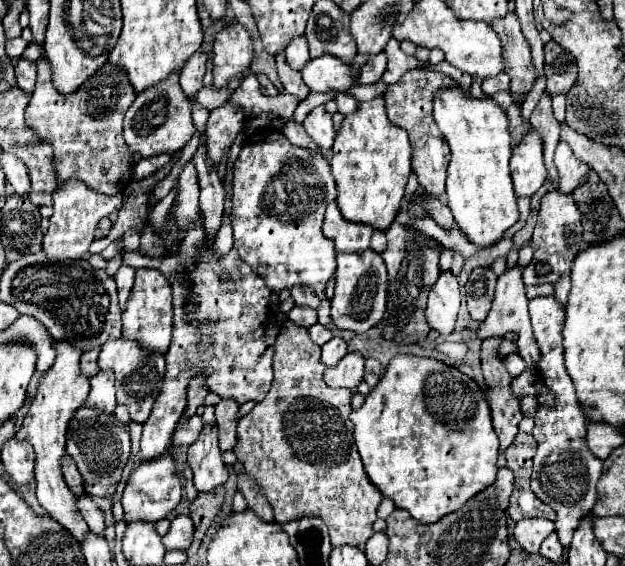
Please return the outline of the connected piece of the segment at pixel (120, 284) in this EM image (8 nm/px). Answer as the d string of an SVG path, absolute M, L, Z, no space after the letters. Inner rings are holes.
M121 265L117 275L115 275L115 281L117 281L117 295L119 295L119 307L125 309L127 305L127 297L129 297L129 291L133 287L133 277L135 277L135 269L133 267L127 267L127 265Z

